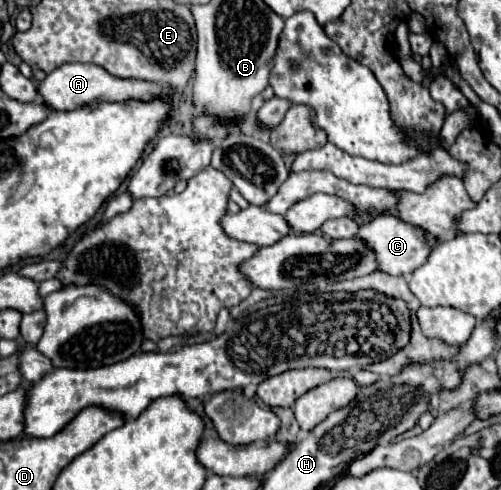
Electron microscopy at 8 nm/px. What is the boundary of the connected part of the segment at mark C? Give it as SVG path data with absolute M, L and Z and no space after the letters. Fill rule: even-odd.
M380 215L372 223L358 229L358 237L364 239L376 253L378 269L388 275L408 275L416 267L424 265L424 261L428 259L434 245L424 245L424 237L420 237L420 233L426 233L426 231L422 227L412 225L394 215Z

